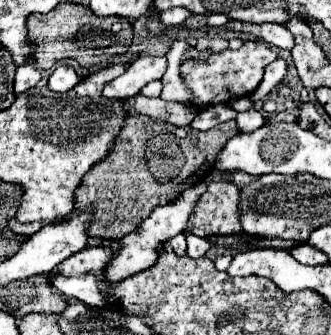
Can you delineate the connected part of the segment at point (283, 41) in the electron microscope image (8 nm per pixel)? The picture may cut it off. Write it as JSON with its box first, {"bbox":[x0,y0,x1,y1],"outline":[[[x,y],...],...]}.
{"bbox":[221,20,295,50],"outline":[[[229,20],[227,24],[221,26],[223,30],[231,30],[231,32],[243,32],[243,34],[251,34],[253,38],[267,42],[275,48],[285,48],[291,50],[295,40],[293,34],[289,34],[289,30],[283,24],[247,24],[247,22],[237,22],[237,20]]]}

